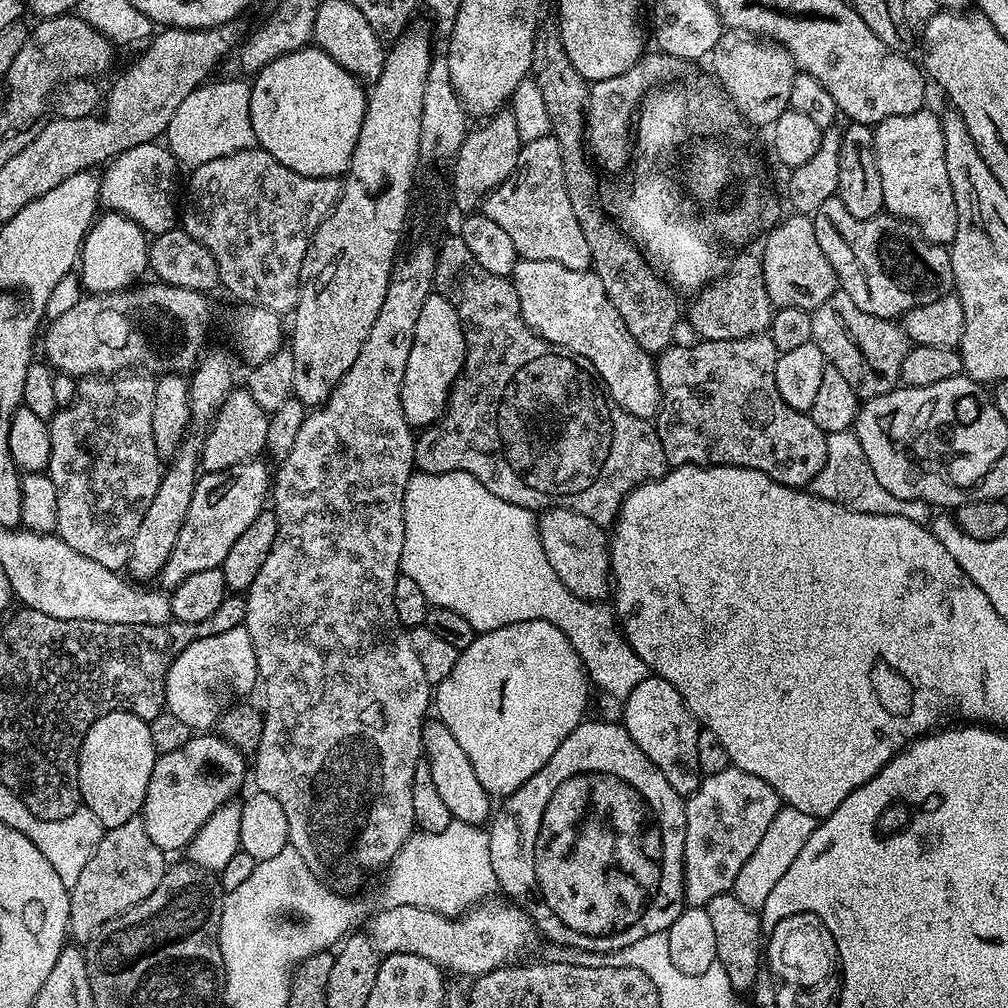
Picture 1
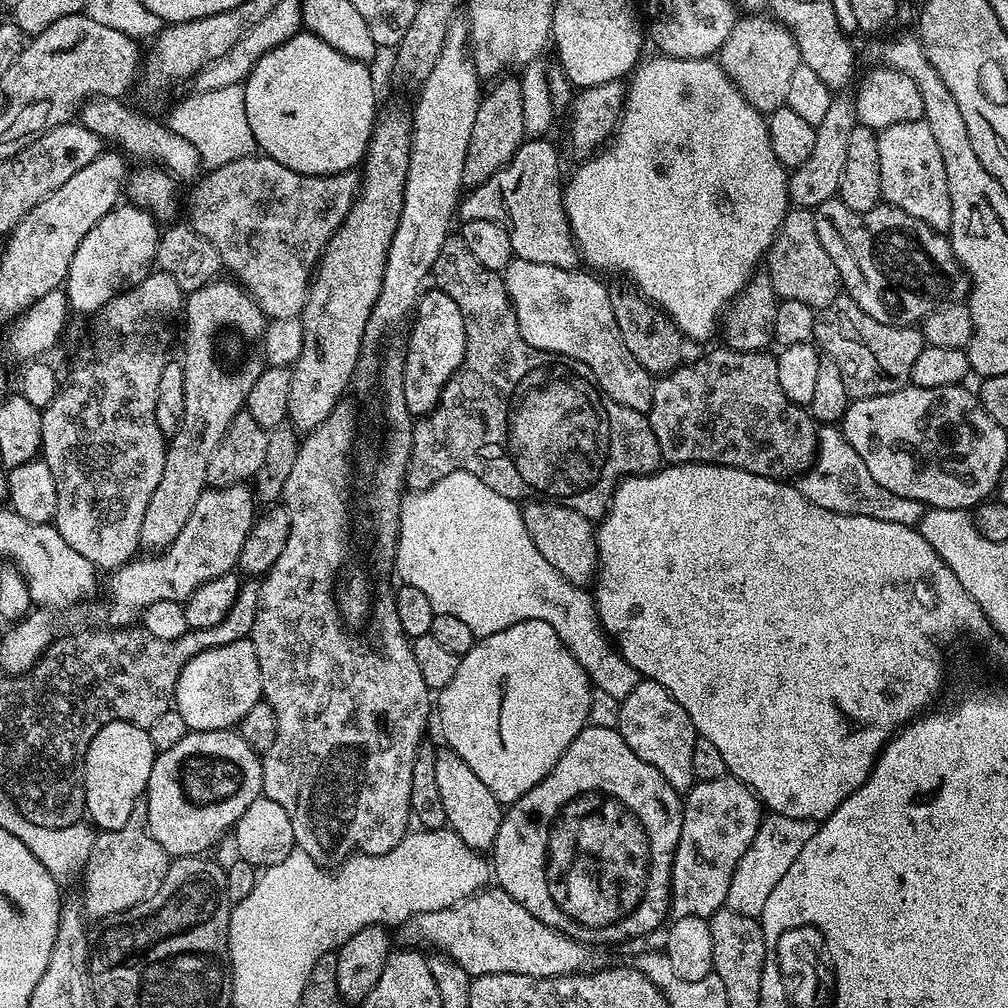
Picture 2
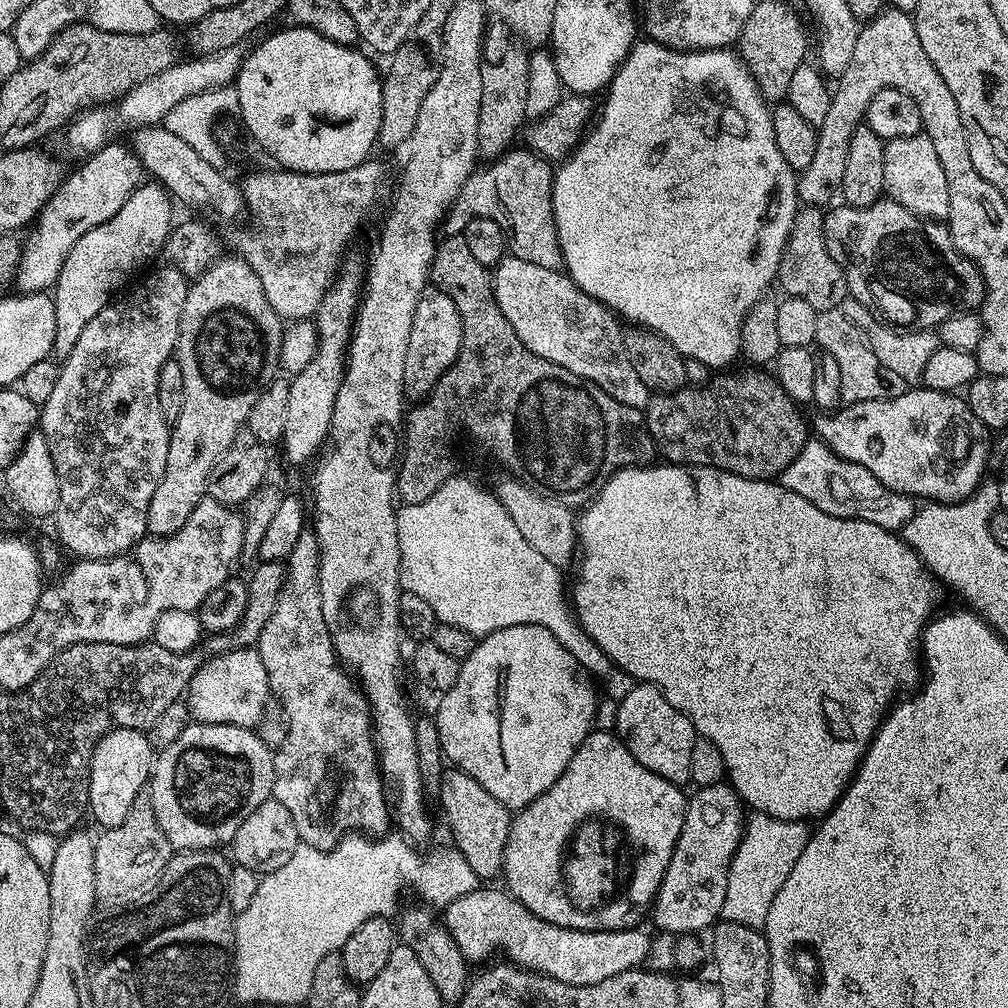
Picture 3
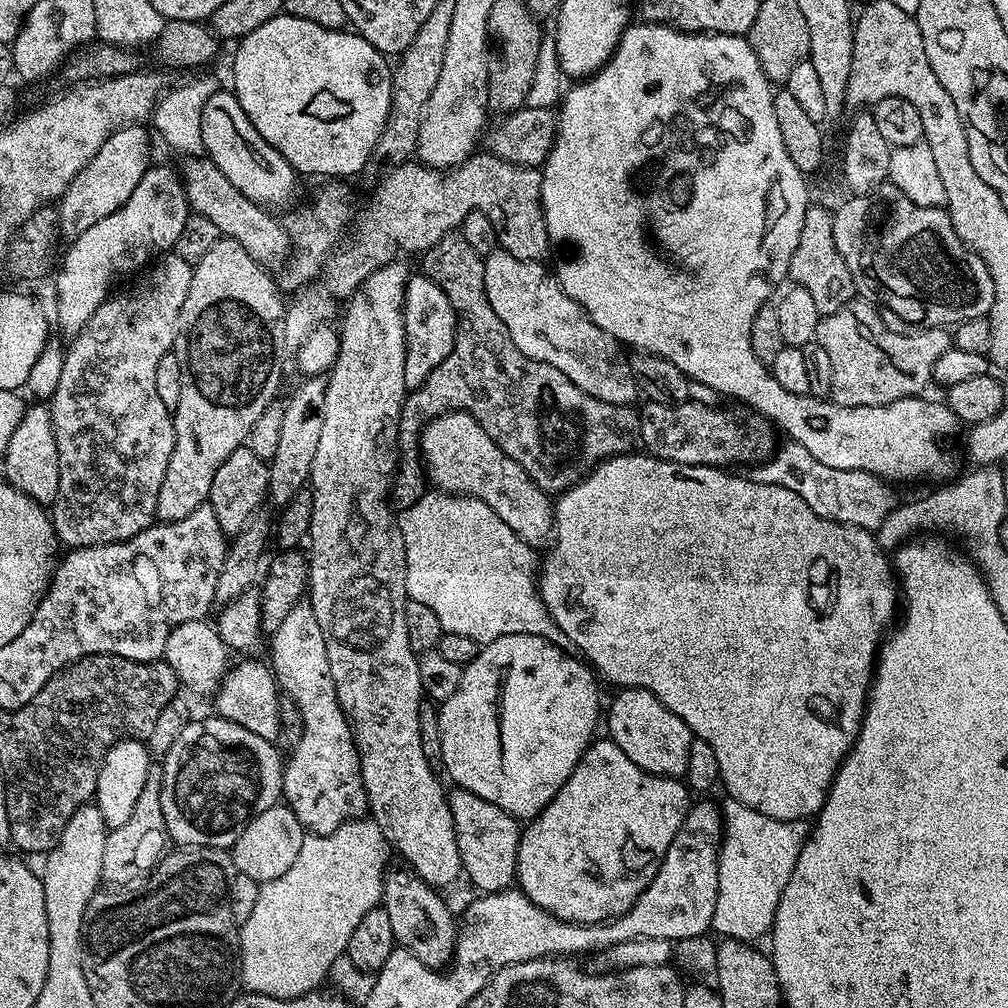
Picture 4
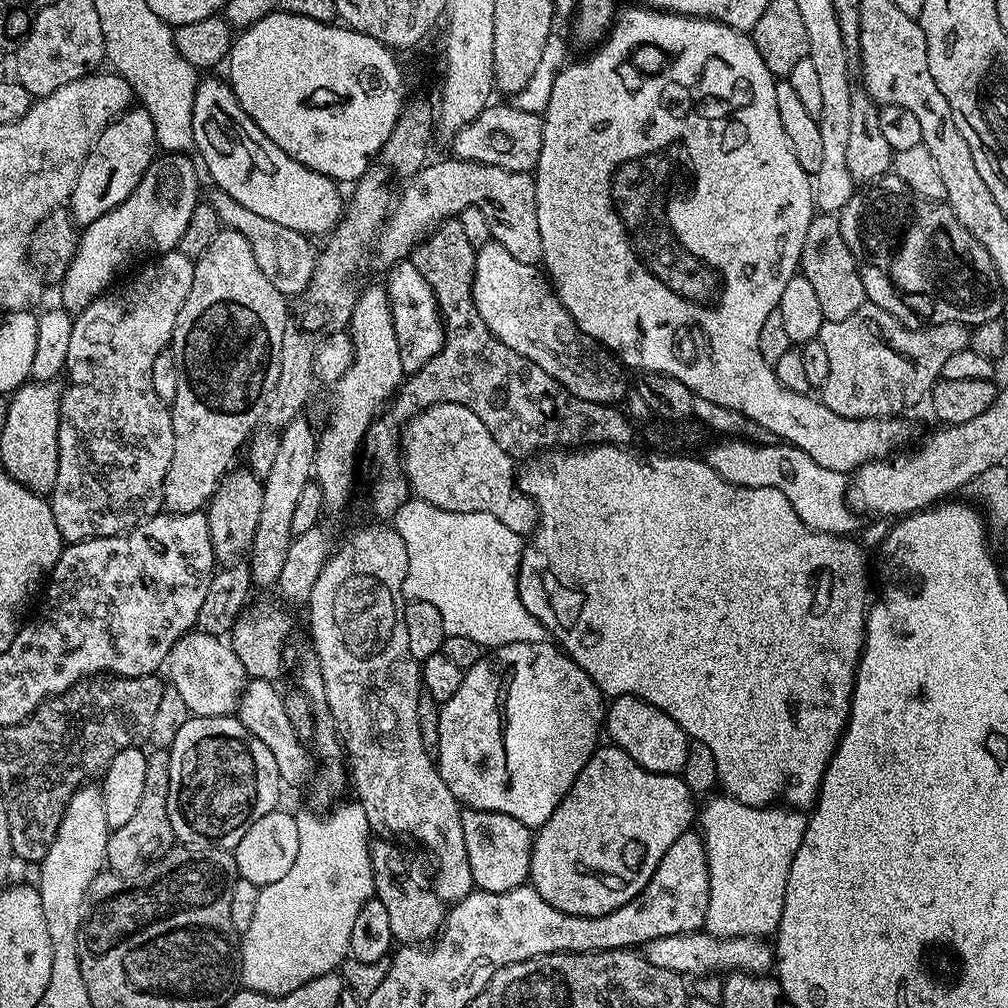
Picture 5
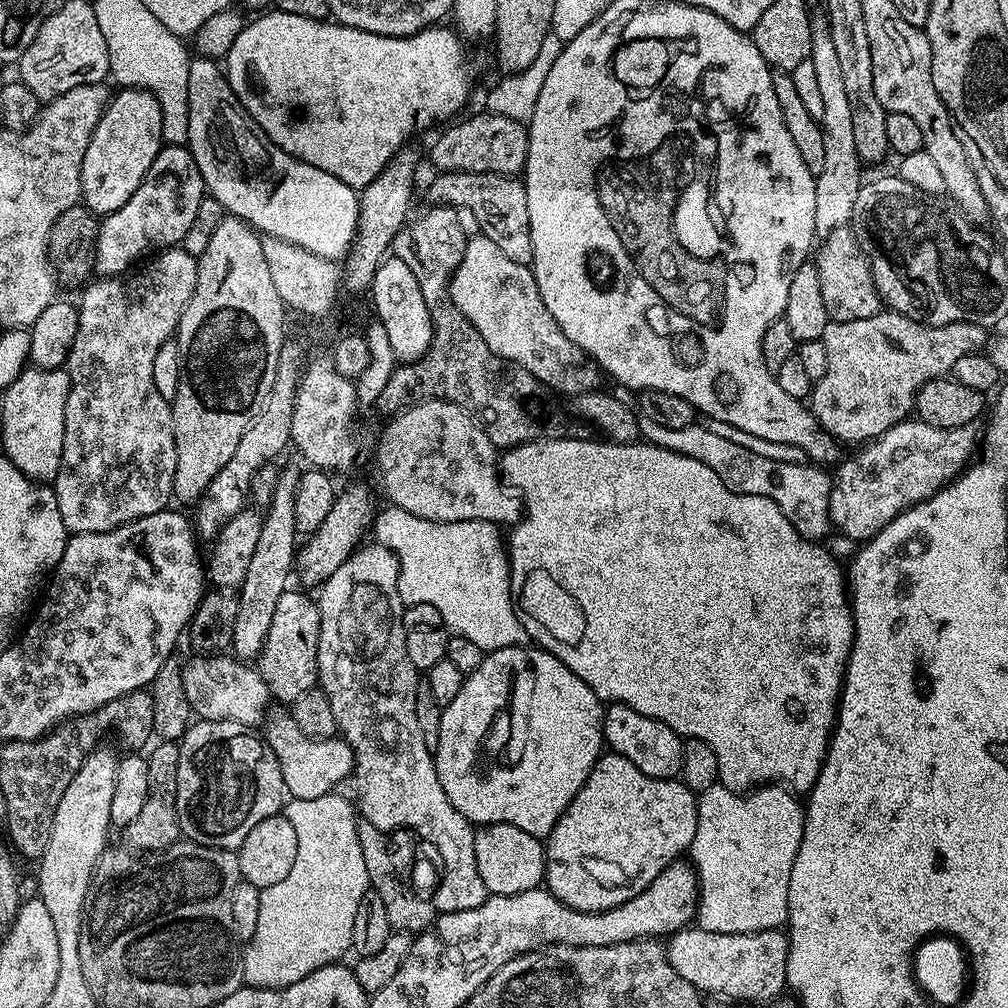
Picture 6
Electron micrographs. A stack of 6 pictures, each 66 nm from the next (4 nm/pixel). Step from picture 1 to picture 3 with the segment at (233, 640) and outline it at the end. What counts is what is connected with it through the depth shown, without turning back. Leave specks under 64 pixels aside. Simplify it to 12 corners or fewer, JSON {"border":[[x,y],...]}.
{"border":[[255,647],[208,656],[191,719],[252,728],[270,699]]}

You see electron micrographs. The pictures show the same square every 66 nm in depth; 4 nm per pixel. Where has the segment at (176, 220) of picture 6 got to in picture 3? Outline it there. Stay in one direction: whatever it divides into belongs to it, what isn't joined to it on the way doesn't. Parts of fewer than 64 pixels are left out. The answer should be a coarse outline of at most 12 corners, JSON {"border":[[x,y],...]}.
{"border":[[141,183],[54,285],[53,361],[163,253],[174,201]]}

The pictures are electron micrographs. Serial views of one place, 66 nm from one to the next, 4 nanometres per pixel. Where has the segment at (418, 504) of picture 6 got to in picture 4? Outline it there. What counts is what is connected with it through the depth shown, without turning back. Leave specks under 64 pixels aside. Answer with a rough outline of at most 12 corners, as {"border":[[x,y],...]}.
{"border":[[470,413],[418,437],[433,489],[486,502],[534,550],[554,504]]}

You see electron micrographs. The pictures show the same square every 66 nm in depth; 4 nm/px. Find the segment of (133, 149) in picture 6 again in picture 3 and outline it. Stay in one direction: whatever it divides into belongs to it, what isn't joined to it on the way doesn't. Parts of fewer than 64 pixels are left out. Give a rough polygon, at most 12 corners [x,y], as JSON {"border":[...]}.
{"border":[[127,143],[65,175],[20,249],[15,287],[51,289],[74,242],[142,183]]}

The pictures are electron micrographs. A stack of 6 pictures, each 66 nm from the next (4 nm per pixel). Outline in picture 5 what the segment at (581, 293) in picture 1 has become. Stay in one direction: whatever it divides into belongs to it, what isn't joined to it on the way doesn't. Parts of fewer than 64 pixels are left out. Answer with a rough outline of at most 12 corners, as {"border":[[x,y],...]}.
{"border":[[476,250],[472,301],[569,396],[625,399],[619,359],[582,335],[537,265]]}

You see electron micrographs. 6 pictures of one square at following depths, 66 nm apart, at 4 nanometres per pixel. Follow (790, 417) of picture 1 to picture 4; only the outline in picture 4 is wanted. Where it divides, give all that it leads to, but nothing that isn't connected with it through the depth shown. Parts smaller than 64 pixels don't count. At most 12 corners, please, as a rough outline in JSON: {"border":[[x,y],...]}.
{"border":[[645,403],[643,451],[671,464],[759,466],[778,447],[763,416]]}

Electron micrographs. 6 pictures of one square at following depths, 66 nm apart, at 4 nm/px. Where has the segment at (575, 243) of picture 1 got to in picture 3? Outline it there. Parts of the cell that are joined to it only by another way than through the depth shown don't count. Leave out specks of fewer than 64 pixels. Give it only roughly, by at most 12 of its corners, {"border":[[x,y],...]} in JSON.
{"border":[[531,150],[477,167],[444,236],[493,219],[509,253],[556,268],[554,168]]}

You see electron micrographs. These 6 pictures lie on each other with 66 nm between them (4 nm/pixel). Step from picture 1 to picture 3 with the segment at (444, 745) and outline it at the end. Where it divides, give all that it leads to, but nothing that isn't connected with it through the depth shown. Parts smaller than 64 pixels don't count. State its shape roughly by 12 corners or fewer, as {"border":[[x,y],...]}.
{"border":[[461,768],[440,777],[451,843],[499,877],[513,813]]}

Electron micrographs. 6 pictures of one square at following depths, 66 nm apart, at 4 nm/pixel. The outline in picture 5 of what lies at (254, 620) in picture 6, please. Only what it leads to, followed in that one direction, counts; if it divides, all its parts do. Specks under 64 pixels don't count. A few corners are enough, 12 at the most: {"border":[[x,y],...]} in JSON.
{"border":[[279,429],[250,549],[253,585],[279,585],[298,497],[313,483],[317,433]]}

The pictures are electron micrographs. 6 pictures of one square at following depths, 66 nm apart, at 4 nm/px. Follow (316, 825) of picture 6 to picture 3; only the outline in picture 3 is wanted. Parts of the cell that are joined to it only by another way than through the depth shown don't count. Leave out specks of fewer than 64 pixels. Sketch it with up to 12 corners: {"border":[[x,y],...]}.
{"border":[[300,844],[234,920],[235,999],[303,1005],[403,888],[477,887],[456,847]]}

